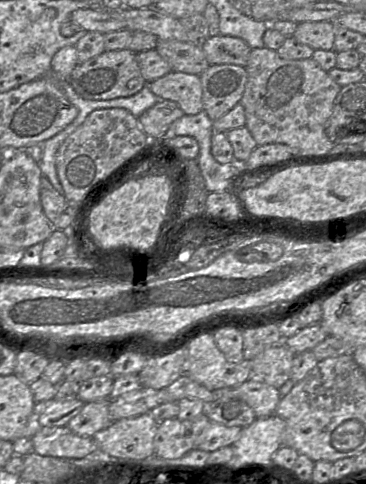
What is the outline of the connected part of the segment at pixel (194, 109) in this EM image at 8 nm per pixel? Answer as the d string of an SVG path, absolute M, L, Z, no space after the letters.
M170 72L147 86L161 100L176 102L185 115L196 115L203 110L202 84L198 75Z

